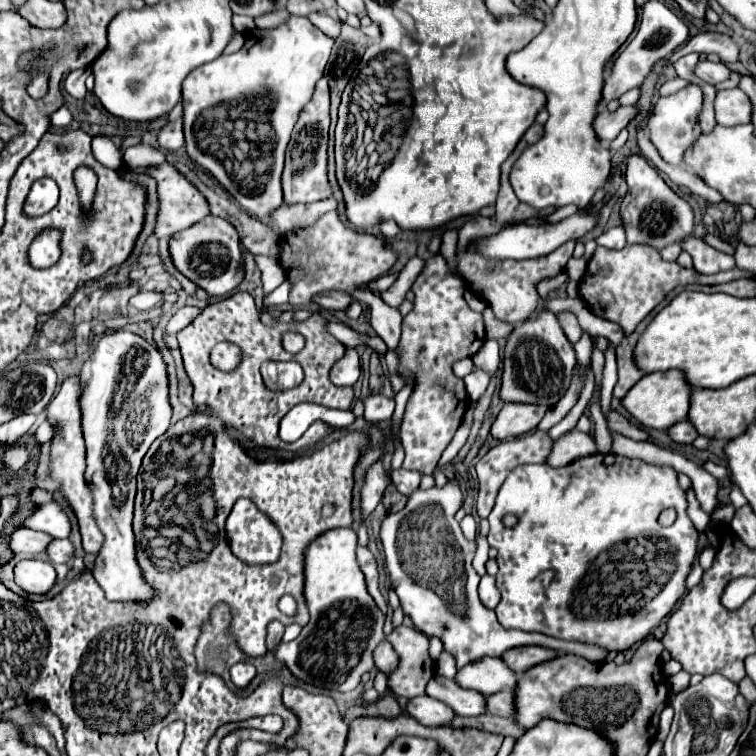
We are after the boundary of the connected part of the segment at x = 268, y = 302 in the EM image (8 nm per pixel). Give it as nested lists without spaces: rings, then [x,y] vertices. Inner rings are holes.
[[[286,279],[278,289],[274,289],[274,291],[263,300],[263,306],[272,307],[272,305],[286,303],[286,299],[288,299],[288,291],[290,291],[290,281]]]

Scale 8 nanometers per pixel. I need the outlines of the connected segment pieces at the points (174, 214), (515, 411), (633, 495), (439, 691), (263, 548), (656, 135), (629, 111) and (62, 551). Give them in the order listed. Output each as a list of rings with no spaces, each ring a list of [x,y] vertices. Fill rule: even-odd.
[[[170,163],[158,165],[156,169],[152,169],[152,177],[158,183],[158,217],[156,217],[156,221],[162,223],[162,227],[154,227],[156,239],[170,237],[172,233],[186,229],[198,221],[202,221],[206,215],[210,215],[210,205],[208,205],[206,197],[174,165],[170,165]]]
[[[506,403],[492,425],[492,437],[498,441],[512,439],[534,431],[548,407],[528,403]]]
[[[596,453],[590,457],[584,457],[580,461],[574,461],[566,467],[550,467],[550,465],[520,465],[516,467],[500,487],[500,493],[496,497],[496,505],[488,517],[490,521],[490,535],[488,543],[490,547],[498,549],[498,573],[496,573],[496,587],[502,593],[502,601],[496,607],[496,615],[500,625],[506,629],[522,629],[522,631],[538,631],[544,635],[556,635],[566,641],[582,641],[582,643],[598,643],[606,647],[608,651],[624,651],[640,641],[644,641],[652,629],[672,611],[676,601],[686,593],[684,579],[692,569],[692,561],[698,555],[698,531],[694,529],[692,521],[686,515],[686,493],[678,485],[676,471],[670,467],[654,467],[640,459],[626,459],[618,457],[614,453]],[[674,507],[678,511],[678,519],[672,527],[664,529],[658,525],[658,515],[662,509]],[[514,513],[518,517],[516,527],[506,527],[502,523],[502,517]]]
[[[438,673],[430,679],[426,687],[426,695],[446,703],[448,707],[454,709],[454,713],[464,717],[476,717],[488,713],[486,695],[474,689],[464,689],[454,679],[444,679]]]
[[[242,497],[234,503],[232,513],[226,519],[226,535],[232,553],[248,565],[270,565],[276,563],[280,557],[280,549],[282,549],[280,529],[250,499]]]
[[[690,83],[684,89],[680,89],[674,95],[668,97],[660,97],[658,103],[652,109],[652,115],[648,117],[648,133],[650,133],[650,141],[654,143],[654,147],[658,149],[660,157],[670,163],[670,165],[684,165],[684,155],[686,151],[696,143],[696,139],[700,137],[700,127],[698,127],[698,117],[704,105],[704,93],[700,89],[700,85]]]
[[[636,105],[620,107],[616,113],[610,113],[610,111],[606,111],[606,109],[598,111],[598,113],[596,113],[596,119],[594,119],[596,137],[598,137],[602,143],[608,145],[608,143],[632,121],[634,115],[636,115]]]
[[[56,539],[52,545],[48,545],[46,553],[54,565],[68,563],[74,557],[74,545],[70,539]]]

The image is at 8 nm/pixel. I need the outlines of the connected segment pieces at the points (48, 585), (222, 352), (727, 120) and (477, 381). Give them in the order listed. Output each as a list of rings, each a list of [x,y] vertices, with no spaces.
[[[26,559],[14,567],[14,579],[26,593],[48,593],[56,583],[56,571],[40,559]]]
[[[220,343],[212,349],[212,365],[216,365],[222,371],[236,369],[236,363],[240,363],[240,349],[230,343]]]
[[[728,89],[718,91],[716,101],[716,123],[718,125],[738,125],[738,123],[750,123],[752,103],[748,101],[748,95],[744,95],[740,89]]]
[[[474,369],[470,375],[464,377],[464,383],[466,383],[466,389],[468,389],[468,397],[472,401],[478,401],[480,395],[488,389],[488,383],[490,383],[490,373],[488,371],[482,371],[482,369]]]

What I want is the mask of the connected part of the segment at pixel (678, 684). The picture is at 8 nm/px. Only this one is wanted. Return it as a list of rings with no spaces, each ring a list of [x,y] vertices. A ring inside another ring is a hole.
[[[680,671],[680,673],[670,677],[670,685],[672,685],[672,691],[678,693],[678,691],[682,691],[682,689],[686,689],[690,685],[690,675],[686,671]]]

